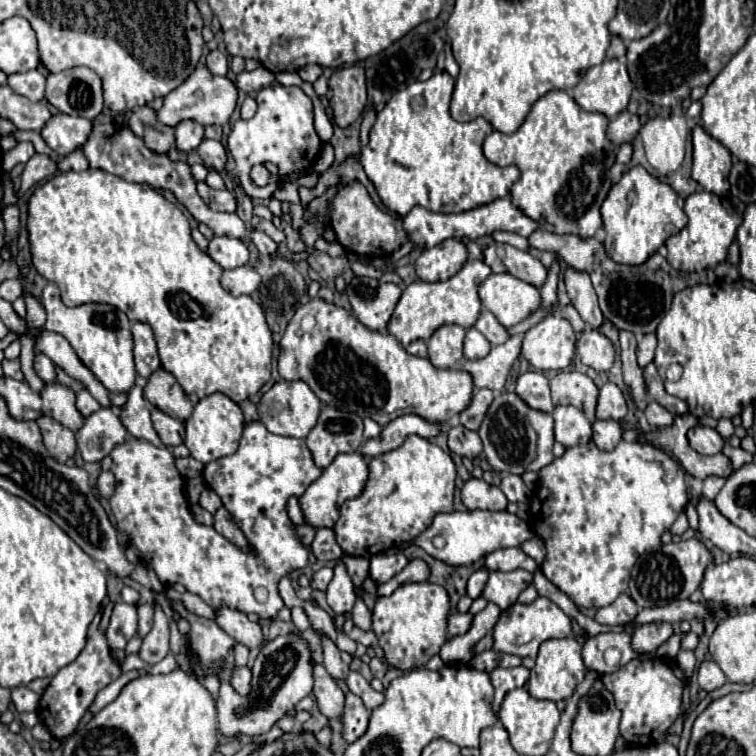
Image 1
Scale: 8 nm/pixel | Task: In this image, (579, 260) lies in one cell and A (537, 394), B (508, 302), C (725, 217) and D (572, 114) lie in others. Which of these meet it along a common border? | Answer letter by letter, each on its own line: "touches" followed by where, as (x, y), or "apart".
A: apart
B: apart
C: touches (671, 265)
D: touches (566, 234)

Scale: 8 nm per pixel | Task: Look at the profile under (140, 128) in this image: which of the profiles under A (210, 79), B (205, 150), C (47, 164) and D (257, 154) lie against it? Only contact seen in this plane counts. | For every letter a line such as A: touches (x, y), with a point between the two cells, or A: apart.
A: touches (163, 122)
B: apart
C: apart
D: apart

